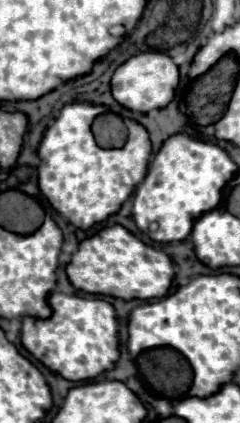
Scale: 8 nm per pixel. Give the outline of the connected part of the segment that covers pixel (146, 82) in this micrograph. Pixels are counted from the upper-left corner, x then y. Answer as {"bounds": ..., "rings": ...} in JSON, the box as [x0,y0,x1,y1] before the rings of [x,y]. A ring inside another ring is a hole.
{"bounds":[112,51,180,113],"rings":[[[148,51],[130,57],[124,65],[116,69],[116,73],[112,75],[112,95],[126,109],[136,113],[148,113],[152,109],[166,107],[174,99],[178,83],[180,83],[178,65],[164,53]]]}

